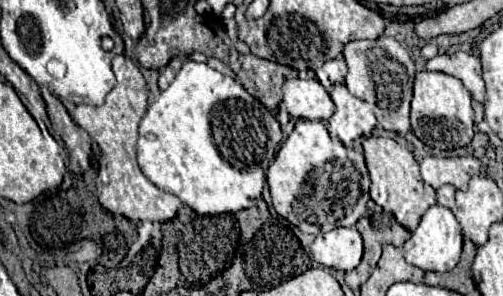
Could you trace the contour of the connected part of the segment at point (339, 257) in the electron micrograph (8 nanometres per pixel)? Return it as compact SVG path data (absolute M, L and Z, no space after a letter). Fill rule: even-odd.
M355 226L335 228L331 232L319 234L311 246L311 256L321 266L349 272L357 268L363 256L361 234Z

